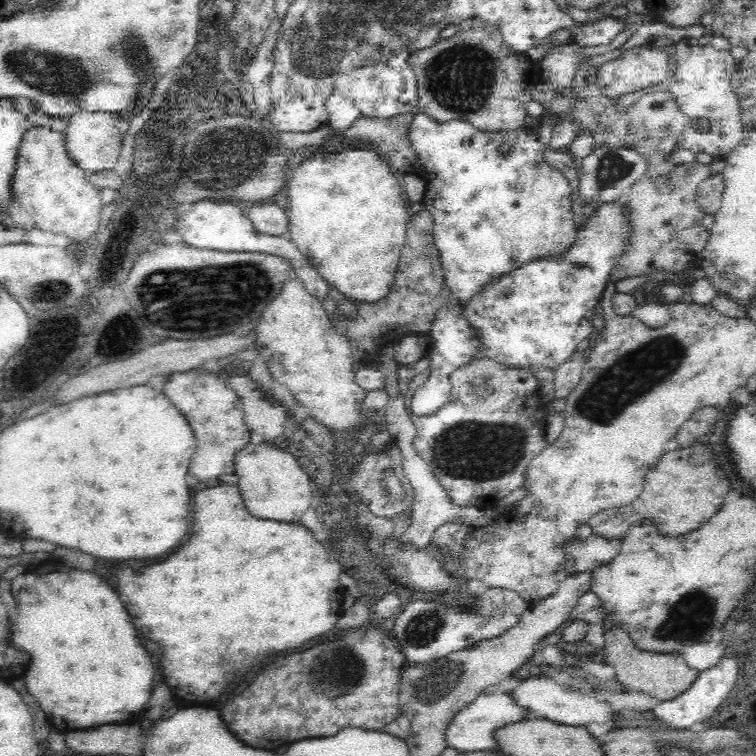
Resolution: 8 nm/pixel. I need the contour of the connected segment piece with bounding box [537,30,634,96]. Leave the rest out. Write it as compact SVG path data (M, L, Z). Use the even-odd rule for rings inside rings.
M624 30L620 34L616 34L614 40L608 45L582 46L578 43L576 46L576 42L570 42L556 48L556 50L550 50L549 47L547 52L537 59L537 63L542 64L542 70L548 76L548 82L556 88L555 96L562 96L566 86L572 84L580 60L589 56L608 53L621 47L633 33L634 30Z

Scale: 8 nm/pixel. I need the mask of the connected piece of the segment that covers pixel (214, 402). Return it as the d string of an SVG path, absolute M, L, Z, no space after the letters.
M201 370L170 374L168 384L164 384L164 392L168 400L178 408L178 412L190 422L196 436L196 454L190 462L190 474L198 482L206 482L210 478L218 478L222 474L232 474L233 454L248 444L248 428L242 422L242 406L238 396L228 390L222 382L214 378L214 374Z

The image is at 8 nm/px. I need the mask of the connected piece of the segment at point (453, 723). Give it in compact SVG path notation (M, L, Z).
M508 684L494 687L478 695L470 704L461 708L446 725L444 741L446 748L454 748L458 752L476 752L476 750L494 750L494 738L492 733L502 725L513 723L522 718L531 718L524 714L526 710L516 706L509 698Z

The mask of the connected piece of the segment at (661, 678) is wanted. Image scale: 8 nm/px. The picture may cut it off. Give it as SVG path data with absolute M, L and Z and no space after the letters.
M614 627L604 635L604 651L609 657L607 663L616 668L616 680L623 684L626 691L640 691L659 701L672 700L672 697L684 692L699 674L696 670L690 669L679 654L645 651L638 648L623 628Z

